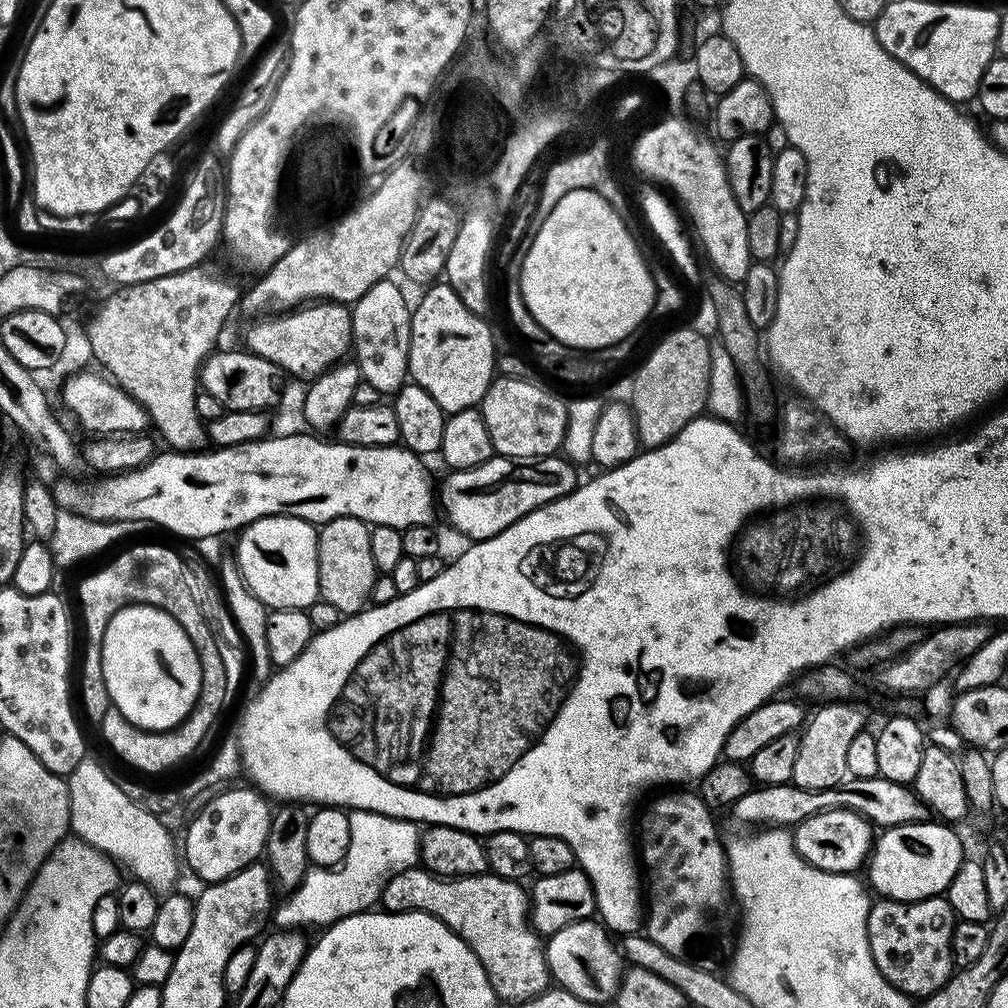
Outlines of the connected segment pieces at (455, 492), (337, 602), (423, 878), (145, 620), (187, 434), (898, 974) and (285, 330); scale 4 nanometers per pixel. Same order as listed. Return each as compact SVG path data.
M546 455L535 462L517 462L515 459L493 458L477 468L461 468L449 471L448 477L438 484L438 504L448 515L448 520L464 536L469 536L469 541L475 542L496 536L502 530L506 530L517 520L526 514L530 514L535 508L541 508L544 504L554 502L566 494L570 494L578 487L576 480L577 469L567 459L559 455Z
M346 518L332 519L323 525L317 535L319 550L319 590L321 599L336 606L341 615L361 612L369 603L378 571L371 552L371 529L363 520Z
M423 867L408 868L399 872L382 893L382 904L389 912L410 912L419 910L437 916L446 927L462 937L472 947L473 954L480 959L497 997L501 1001L509 1000L516 1006L536 996L543 996L550 988L548 957L541 937L530 923L530 896L517 881L504 880L500 876L461 876L459 878L441 878L433 876Z
M152 602L129 604L117 610L110 618L110 622L104 631L104 641L102 642L102 674L106 682L106 690L108 691L111 707L115 711L122 713L137 730L145 732L168 732L171 728L179 726L192 713L192 708L196 704L196 699L200 693L200 659L190 642L190 638L182 630L182 626L178 626L178 622L174 622L174 618L169 612L163 612Z
M204 266L192 267L177 274L170 274L164 277L156 277L150 281L130 284L113 289L114 292L105 300L98 314L89 324L86 334L93 356L106 368L107 375L117 383L124 392L128 392L147 412L151 425L158 428L161 436L166 440L167 447L173 451L193 452L203 449L208 442L207 429L203 419L197 414L196 398L198 395L199 368L204 360L215 349L215 342L219 338L222 328L233 308L241 301L242 290L232 282L226 282L216 278L213 274L204 269Z
M943 895L925 900L877 901L869 907L868 934L878 970L888 984L909 998L931 996L954 974L953 936L958 925L955 910Z
M312 302L309 303L307 306L300 306L297 307L295 310L285 311L283 314L276 314L273 320L262 320L266 318L260 318L256 321L257 324L252 324L248 328L248 333L245 334L244 340L246 343L247 351L251 352L254 355L261 356L264 359L268 359L270 362L277 364L280 369L283 369L285 373L290 377L292 376L308 376L307 378L315 378L317 376L322 375L325 371L329 368L338 365L345 359L344 356L347 354L349 355L350 349L353 347L352 342L352 313L349 311L347 307L343 303L333 303L333 302Z

